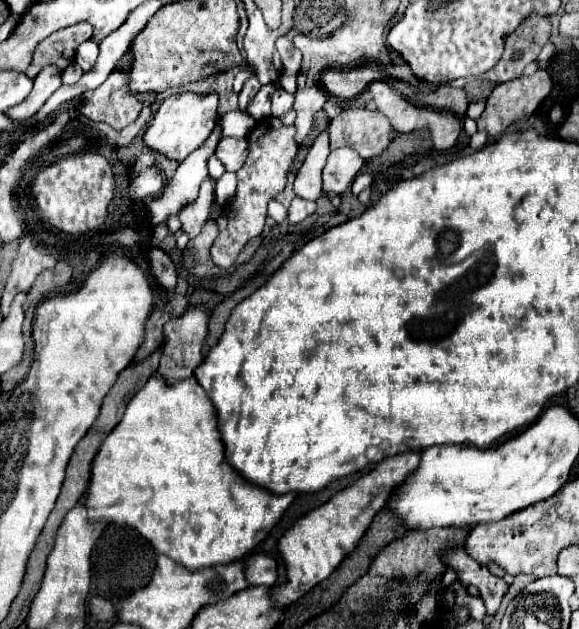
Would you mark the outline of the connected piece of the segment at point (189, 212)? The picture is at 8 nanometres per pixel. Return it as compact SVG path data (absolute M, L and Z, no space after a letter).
M206 179L206 181L200 185L198 197L196 197L192 203L184 205L184 207L180 209L180 213L178 213L178 217L180 217L180 221L182 221L182 229L184 229L192 239L200 233L202 225L204 225L206 219L210 217L212 191L214 191L214 187L212 187L212 183Z

